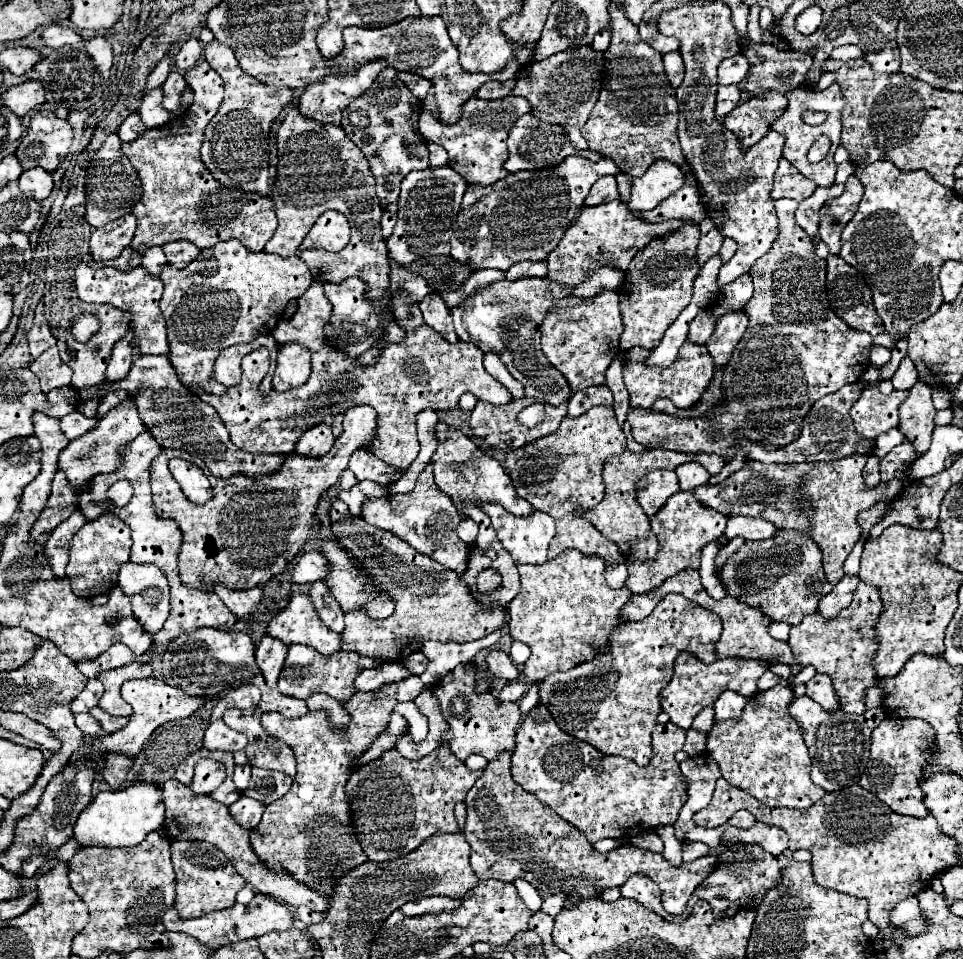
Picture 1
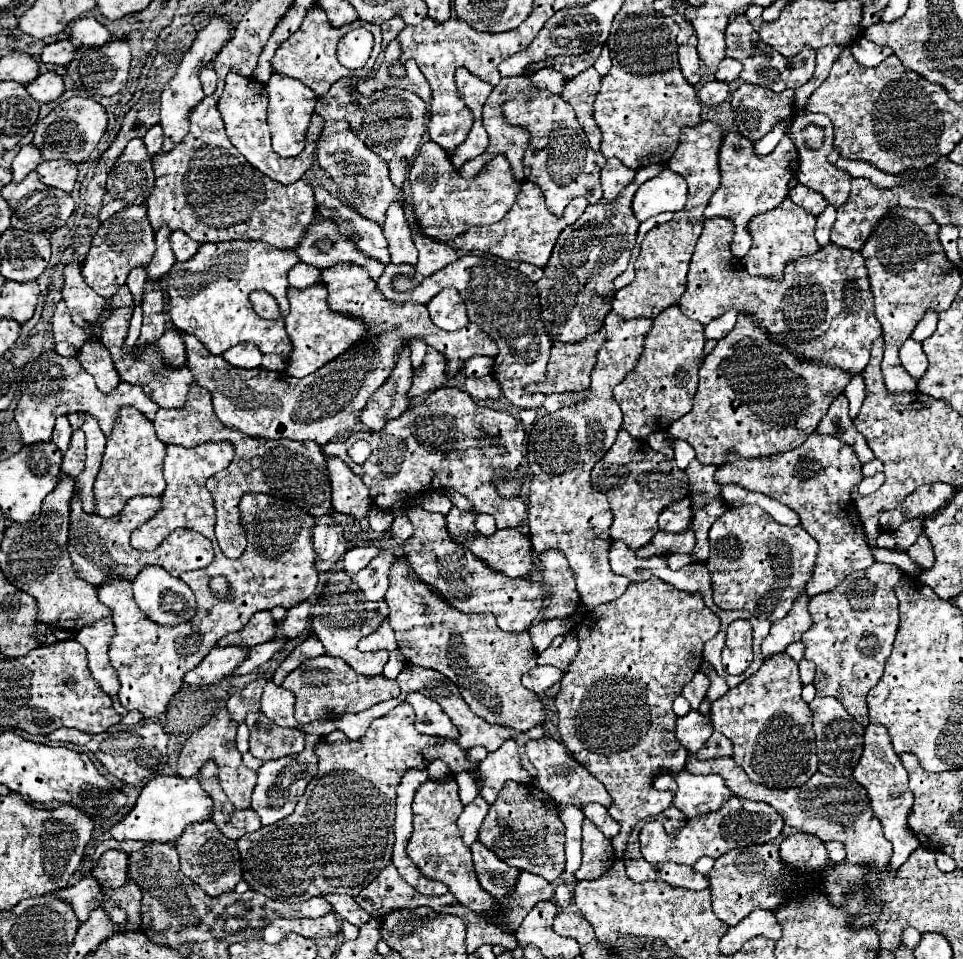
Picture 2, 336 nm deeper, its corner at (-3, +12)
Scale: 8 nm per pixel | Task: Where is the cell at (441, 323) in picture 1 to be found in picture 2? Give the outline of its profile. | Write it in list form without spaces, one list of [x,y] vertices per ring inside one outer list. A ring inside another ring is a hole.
[[[455,289],[441,291],[435,299],[431,299],[427,309],[429,309],[431,321],[443,331],[457,331],[469,323],[463,301]]]

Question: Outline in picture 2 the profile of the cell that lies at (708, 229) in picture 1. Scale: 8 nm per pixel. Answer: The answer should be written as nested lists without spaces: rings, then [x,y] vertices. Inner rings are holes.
[[[705,219],[703,233],[695,245],[687,275],[687,291],[679,299],[683,313],[701,325],[723,315],[727,309],[747,311],[767,327],[775,343],[783,343],[797,355],[811,357],[821,363],[831,363],[849,371],[861,373],[869,361],[871,345],[881,335],[881,323],[873,315],[873,295],[865,259],[859,251],[835,247],[829,243],[815,255],[799,257],[787,265],[785,277],[779,283],[745,273],[743,263],[731,255],[729,243],[735,235],[735,225],[727,219]]]

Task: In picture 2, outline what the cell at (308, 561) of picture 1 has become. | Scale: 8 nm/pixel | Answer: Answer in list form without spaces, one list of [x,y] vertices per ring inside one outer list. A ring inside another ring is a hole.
[[[353,547],[343,555],[343,567],[347,575],[355,575],[357,571],[361,571],[363,567],[367,567],[367,563],[377,555],[375,547]]]

